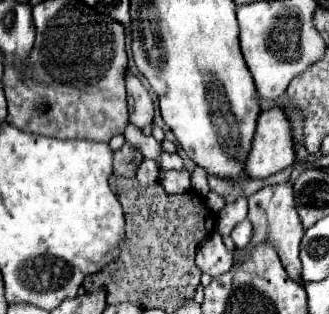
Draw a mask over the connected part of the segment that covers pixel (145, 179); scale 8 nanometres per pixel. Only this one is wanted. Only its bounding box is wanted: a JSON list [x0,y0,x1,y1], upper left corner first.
[136,160,160,188]

